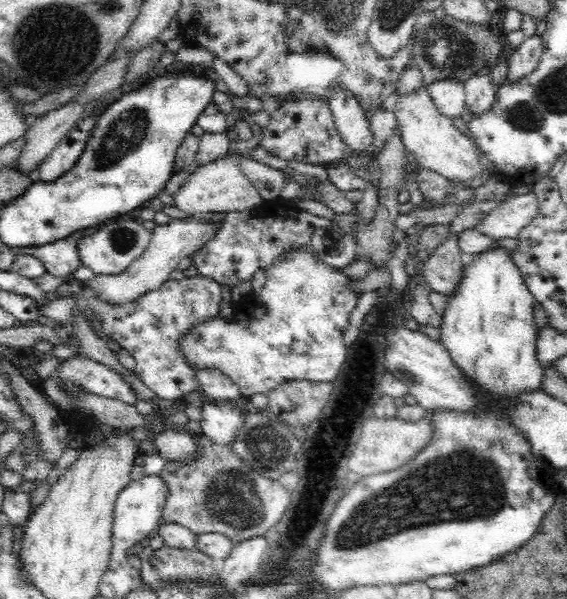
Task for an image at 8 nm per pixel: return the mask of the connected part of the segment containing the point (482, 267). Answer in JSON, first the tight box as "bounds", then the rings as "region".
{"bounds":[439,247,543,399],"region":[[[500,247],[483,250],[465,259],[463,277],[453,295],[439,327],[440,342],[463,372],[494,399],[513,399],[521,391],[537,391],[542,385],[543,369],[536,358],[536,337],[539,331],[534,319],[534,296],[525,284],[524,275],[514,261],[513,251]]]}

